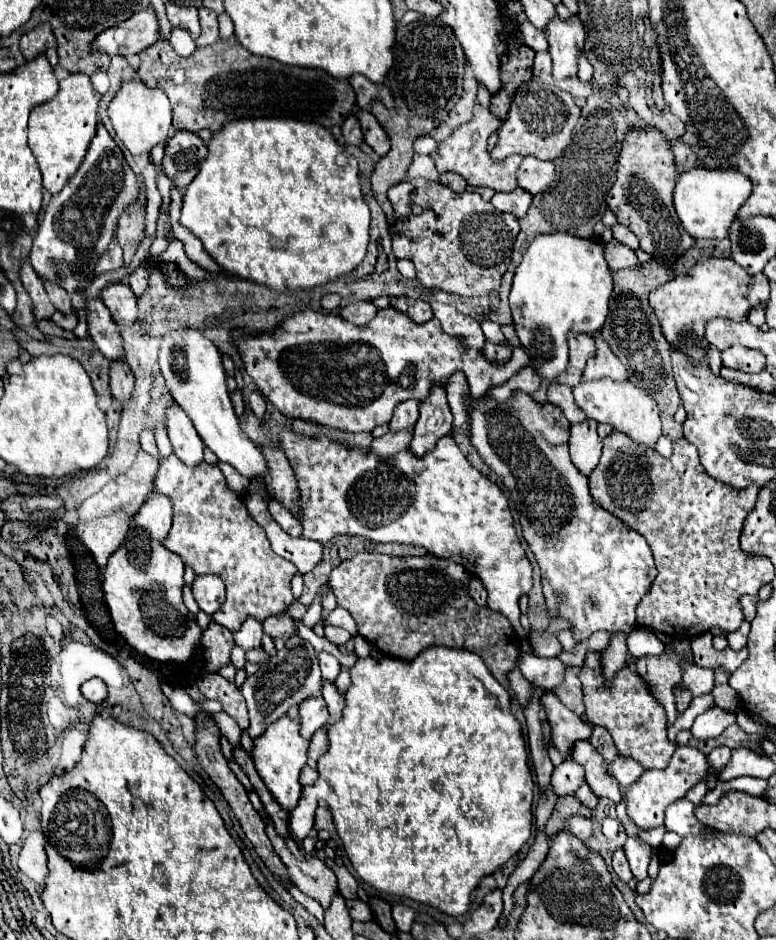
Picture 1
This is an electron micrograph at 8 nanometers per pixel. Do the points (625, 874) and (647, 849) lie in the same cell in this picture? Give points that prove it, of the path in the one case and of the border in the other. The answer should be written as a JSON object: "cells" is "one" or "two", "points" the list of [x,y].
{"cells":"two","points":[[624,847],[624,851],[627,860],[629,861],[630,869],[633,873],[634,878]]}

